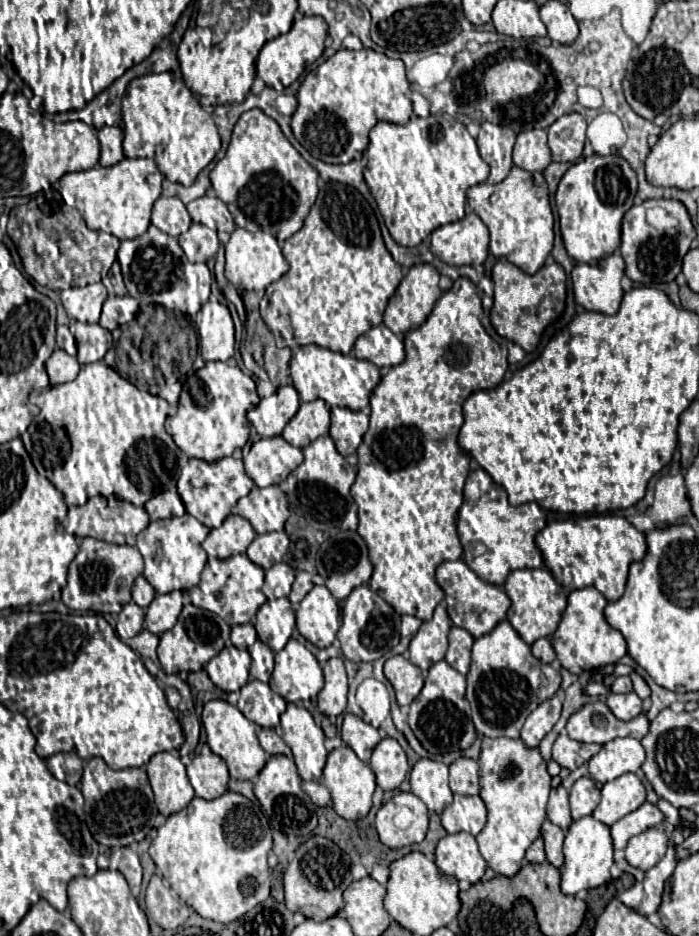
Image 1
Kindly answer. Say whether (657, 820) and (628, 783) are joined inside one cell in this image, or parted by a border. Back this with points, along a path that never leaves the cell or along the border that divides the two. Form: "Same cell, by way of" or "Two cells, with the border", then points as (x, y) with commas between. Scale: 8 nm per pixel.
Two cells, with the border (610, 827), (617, 820), (623, 818), (623, 816), (640, 808), (646, 801)

